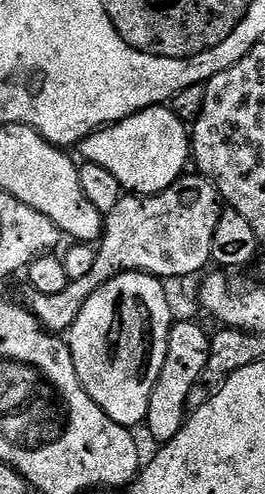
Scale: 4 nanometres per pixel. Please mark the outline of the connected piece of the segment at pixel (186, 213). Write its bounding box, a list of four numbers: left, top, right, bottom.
[22,173,220,333]

